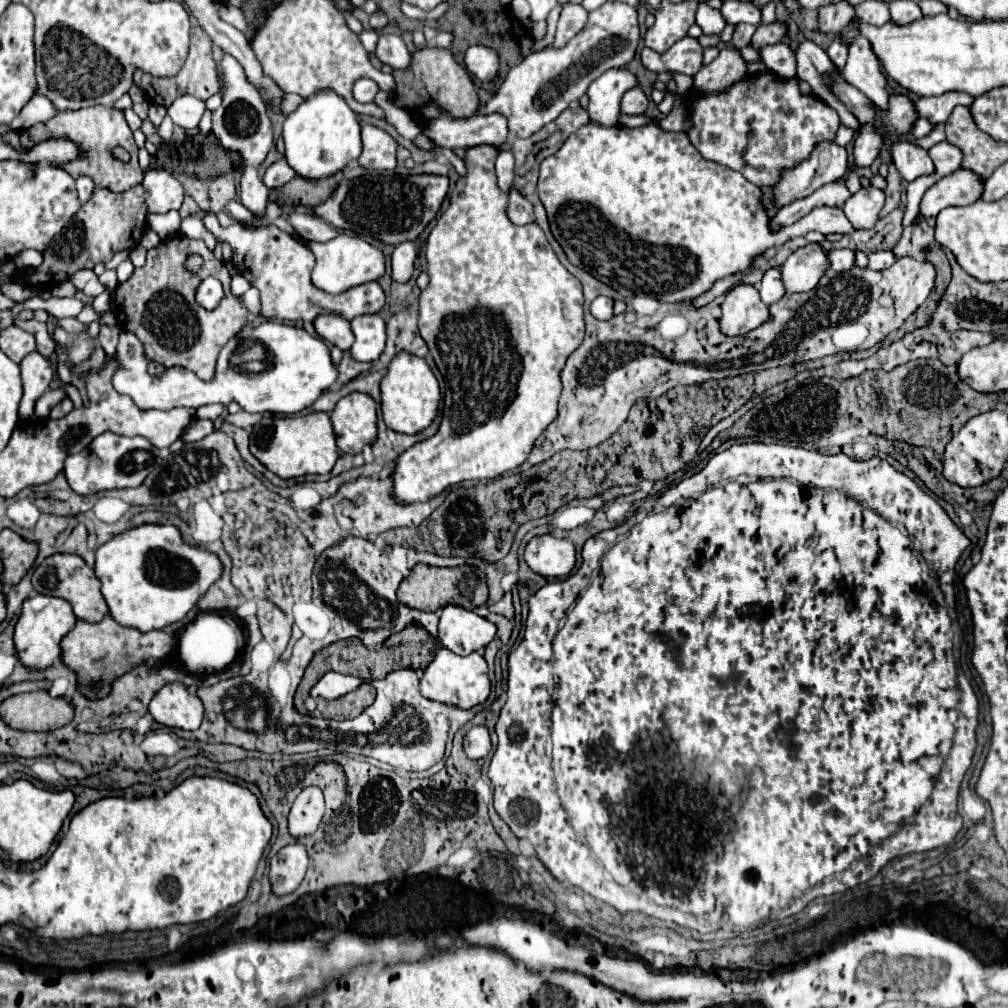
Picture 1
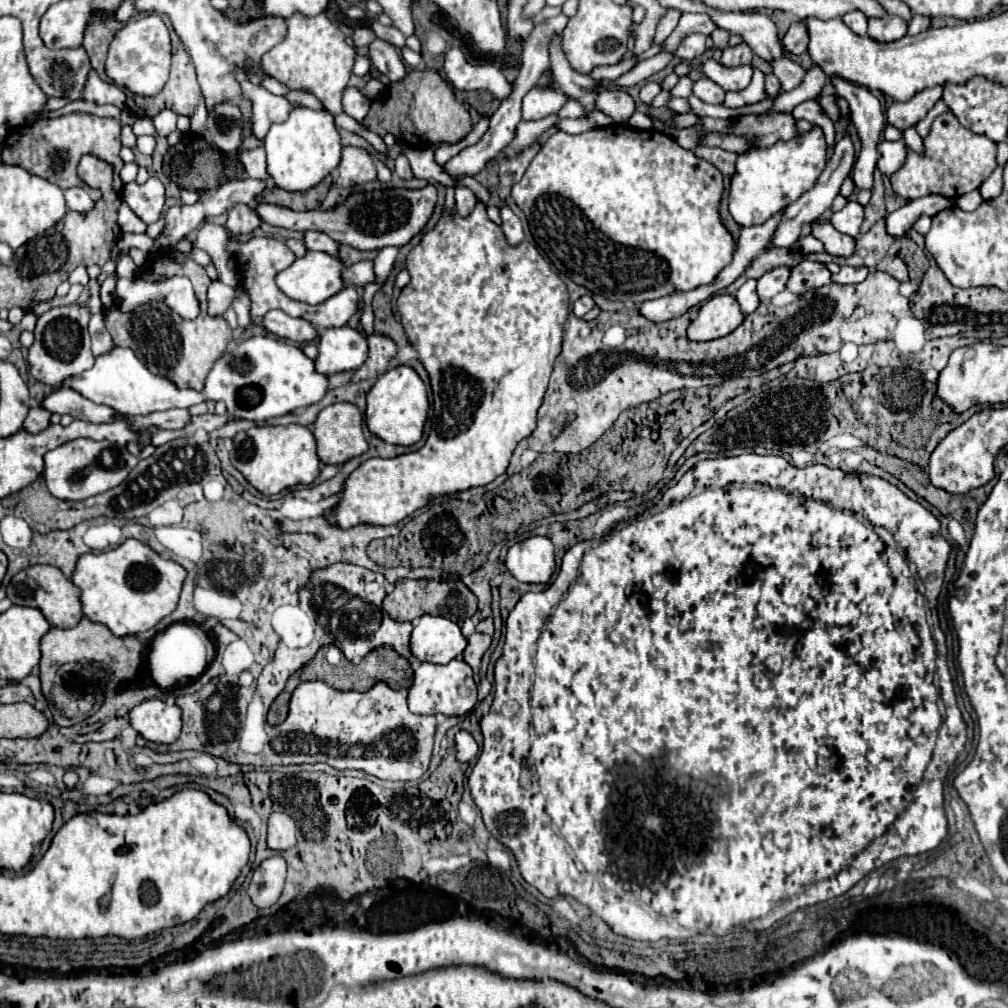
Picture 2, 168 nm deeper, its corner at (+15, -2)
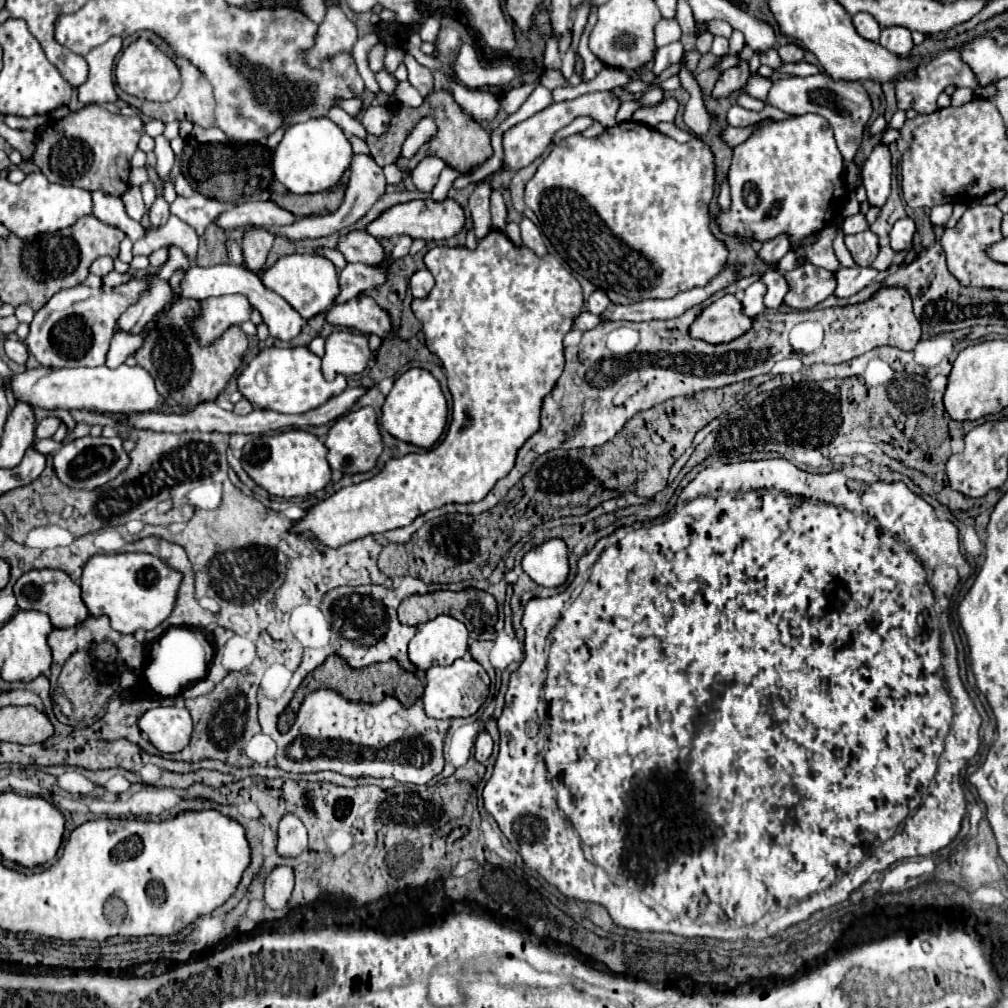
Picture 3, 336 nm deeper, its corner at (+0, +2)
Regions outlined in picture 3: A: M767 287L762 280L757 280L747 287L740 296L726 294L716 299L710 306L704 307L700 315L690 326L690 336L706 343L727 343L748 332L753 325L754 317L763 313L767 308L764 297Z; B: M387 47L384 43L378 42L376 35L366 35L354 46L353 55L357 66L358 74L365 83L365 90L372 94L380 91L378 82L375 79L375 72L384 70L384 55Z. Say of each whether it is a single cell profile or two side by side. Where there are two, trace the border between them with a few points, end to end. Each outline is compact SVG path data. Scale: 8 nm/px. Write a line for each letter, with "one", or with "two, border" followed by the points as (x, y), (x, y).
A: two, border (740, 296), (742, 310), (752, 320)
B: two, border (378, 43), (366, 54), (368, 66), (374, 72)

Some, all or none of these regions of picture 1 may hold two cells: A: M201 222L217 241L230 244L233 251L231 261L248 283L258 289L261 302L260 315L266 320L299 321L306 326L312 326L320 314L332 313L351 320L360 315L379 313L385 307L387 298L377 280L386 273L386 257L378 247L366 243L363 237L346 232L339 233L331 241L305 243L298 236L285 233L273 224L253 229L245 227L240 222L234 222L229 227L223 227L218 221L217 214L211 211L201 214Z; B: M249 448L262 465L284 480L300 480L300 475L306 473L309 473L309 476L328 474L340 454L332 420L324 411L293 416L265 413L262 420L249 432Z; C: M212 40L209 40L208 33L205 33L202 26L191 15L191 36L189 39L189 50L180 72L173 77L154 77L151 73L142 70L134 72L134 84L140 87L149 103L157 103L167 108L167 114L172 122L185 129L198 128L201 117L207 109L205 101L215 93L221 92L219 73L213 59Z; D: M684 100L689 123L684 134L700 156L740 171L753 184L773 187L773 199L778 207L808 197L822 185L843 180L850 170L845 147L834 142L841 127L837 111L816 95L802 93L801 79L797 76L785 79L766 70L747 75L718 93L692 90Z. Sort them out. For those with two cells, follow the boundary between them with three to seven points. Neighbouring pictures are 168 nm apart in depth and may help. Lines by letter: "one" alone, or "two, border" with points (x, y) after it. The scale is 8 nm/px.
A: two, border (306, 243), (315, 259), (311, 281), (325, 292), (335, 294), (361, 282), (376, 280)
B: one
C: two, border (204, 102), (197, 96), (182, 94), (166, 107)
D: two, border (833, 142), (821, 141), (798, 164), (787, 168), (772, 186)

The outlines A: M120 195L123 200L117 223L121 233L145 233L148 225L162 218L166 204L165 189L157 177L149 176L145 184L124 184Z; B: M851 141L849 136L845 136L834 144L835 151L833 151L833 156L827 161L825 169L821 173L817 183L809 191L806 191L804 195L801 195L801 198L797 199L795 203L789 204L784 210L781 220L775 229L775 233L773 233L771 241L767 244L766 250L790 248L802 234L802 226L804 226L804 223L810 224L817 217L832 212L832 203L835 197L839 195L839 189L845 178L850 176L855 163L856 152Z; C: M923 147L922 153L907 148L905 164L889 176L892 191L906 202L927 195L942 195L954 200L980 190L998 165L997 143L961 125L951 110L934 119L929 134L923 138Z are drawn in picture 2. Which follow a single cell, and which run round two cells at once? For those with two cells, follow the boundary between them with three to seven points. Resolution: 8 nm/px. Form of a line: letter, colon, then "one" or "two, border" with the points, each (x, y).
A: two, border (123, 199), (134, 212), (147, 225)
B: one
C: one

